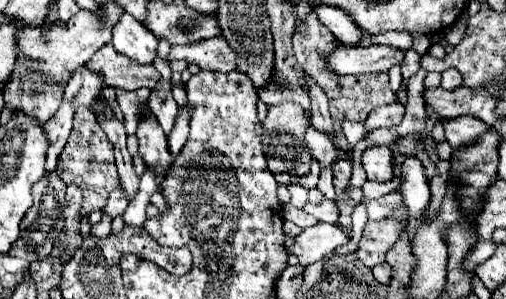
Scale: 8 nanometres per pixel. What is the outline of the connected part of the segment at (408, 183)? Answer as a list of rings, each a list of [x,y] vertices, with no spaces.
[[[409,155],[401,165],[401,191],[405,199],[407,211],[415,219],[423,219],[425,207],[429,205],[429,185],[425,177],[425,169],[415,155]]]

